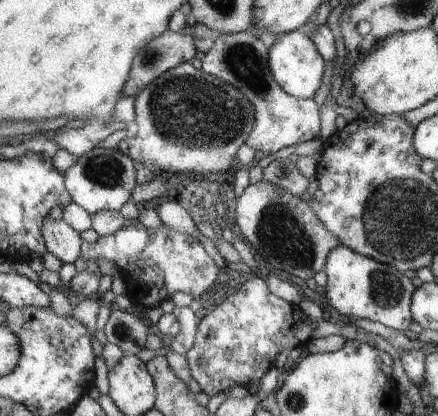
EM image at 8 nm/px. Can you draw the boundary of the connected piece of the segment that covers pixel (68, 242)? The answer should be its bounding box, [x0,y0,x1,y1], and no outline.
[43,215,83,264]

